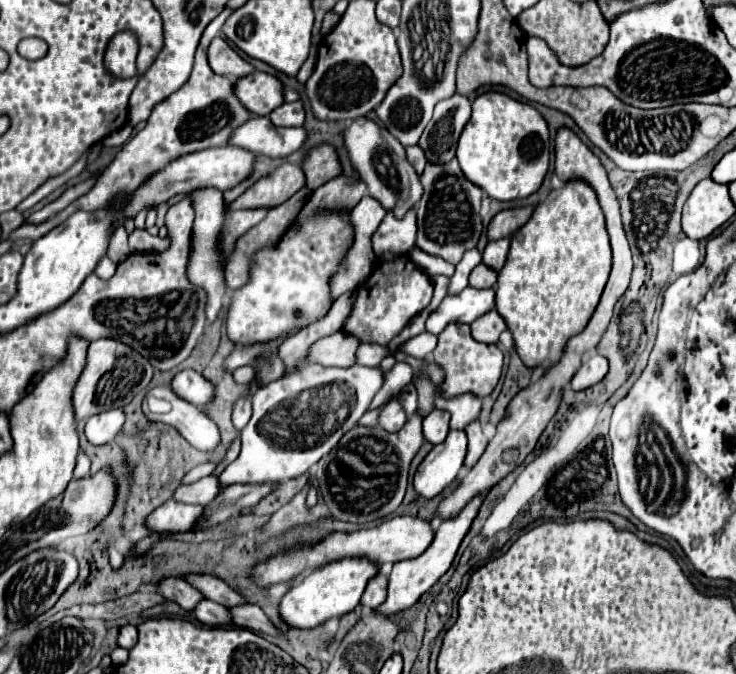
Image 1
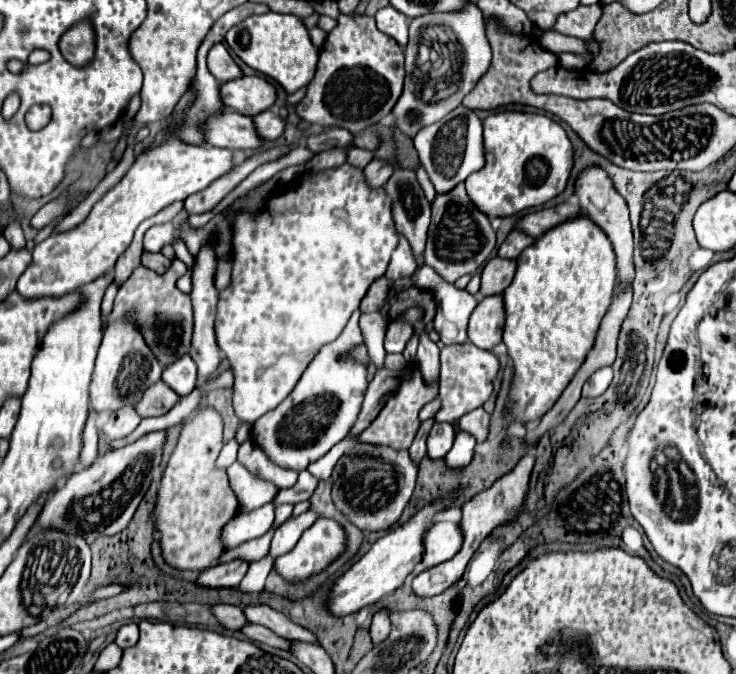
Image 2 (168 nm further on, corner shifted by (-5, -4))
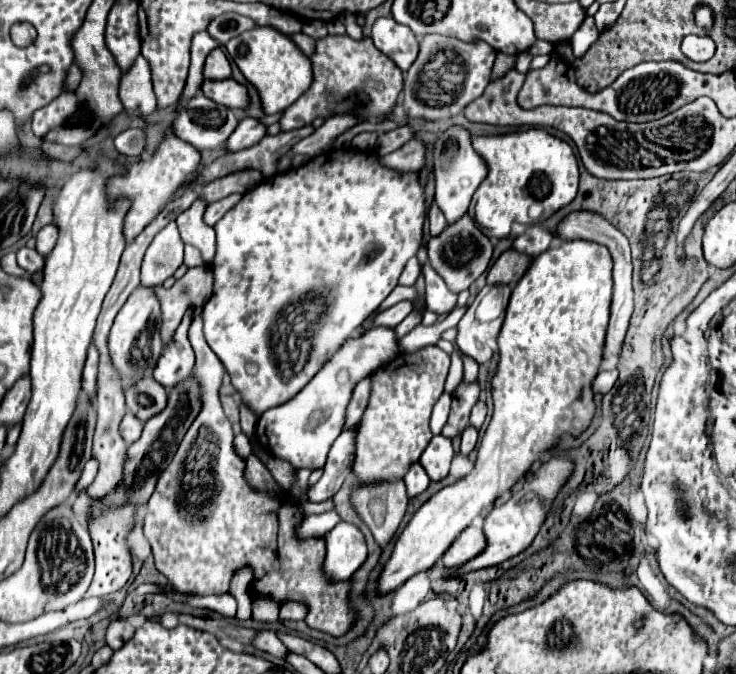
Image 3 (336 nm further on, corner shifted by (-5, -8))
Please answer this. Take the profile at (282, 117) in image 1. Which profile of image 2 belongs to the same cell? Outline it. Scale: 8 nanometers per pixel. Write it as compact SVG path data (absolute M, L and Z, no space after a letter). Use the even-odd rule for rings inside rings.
M266 110L258 116L254 116L254 126L258 128L260 136L264 140L276 140L284 134L284 128L286 128L286 120L278 114L274 114L272 110Z

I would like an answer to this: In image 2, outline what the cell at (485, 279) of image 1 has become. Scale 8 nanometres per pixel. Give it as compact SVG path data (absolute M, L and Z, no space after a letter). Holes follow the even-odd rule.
M490 258L488 264L482 270L482 286L480 286L480 296L490 296L490 294L502 294L516 272L516 262L514 260L504 260L504 258Z

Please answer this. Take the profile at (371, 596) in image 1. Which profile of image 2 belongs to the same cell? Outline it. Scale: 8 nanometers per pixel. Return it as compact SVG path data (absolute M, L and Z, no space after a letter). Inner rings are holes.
M382 608L382 610L378 610L374 614L372 624L370 624L370 636L372 636L374 644L382 642L388 636L388 632L390 632L390 620L388 620L388 616L390 616L388 608Z

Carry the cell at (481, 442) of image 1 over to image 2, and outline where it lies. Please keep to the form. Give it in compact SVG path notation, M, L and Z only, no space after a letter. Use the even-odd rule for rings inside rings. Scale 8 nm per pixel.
M476 408L476 410L468 412L466 416L462 416L462 420L460 420L460 430L470 432L476 438L476 442L486 440L488 426L490 426L490 416L486 414L484 408Z

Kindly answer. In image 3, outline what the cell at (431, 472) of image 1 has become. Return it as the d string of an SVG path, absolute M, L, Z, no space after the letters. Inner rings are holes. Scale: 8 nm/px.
M468 426L464 432L462 432L462 446L460 446L460 452L464 456L468 456L474 446L476 446L476 440L478 440L478 430L474 426Z

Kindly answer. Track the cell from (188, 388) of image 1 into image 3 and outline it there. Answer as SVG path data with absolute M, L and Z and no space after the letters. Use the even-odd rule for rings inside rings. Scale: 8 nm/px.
M186 312L180 326L176 328L170 344L164 346L162 356L158 358L158 364L154 368L154 378L166 388L172 388L174 384L178 384L178 380L184 380L186 376L190 376L190 372L194 368L194 350L188 342L190 322L192 320Z

